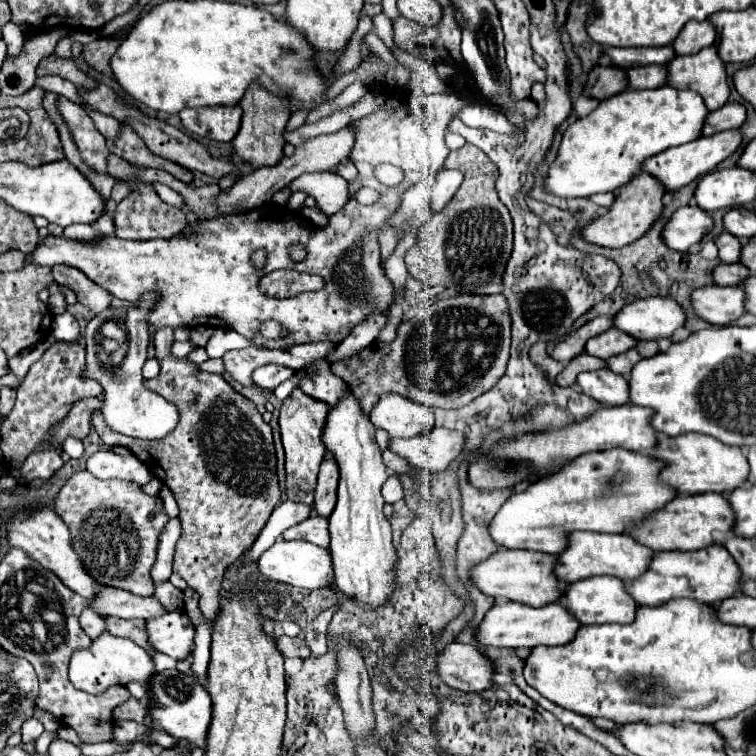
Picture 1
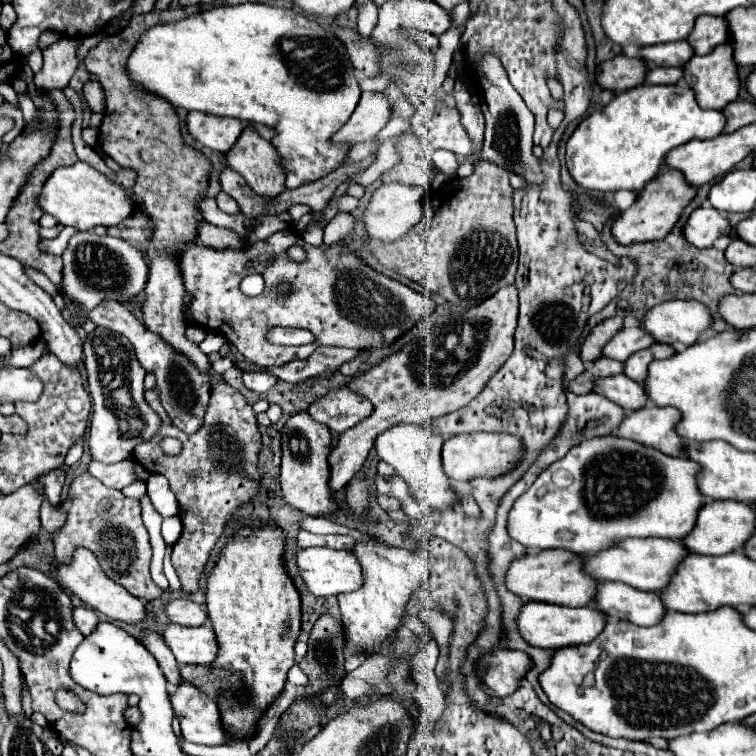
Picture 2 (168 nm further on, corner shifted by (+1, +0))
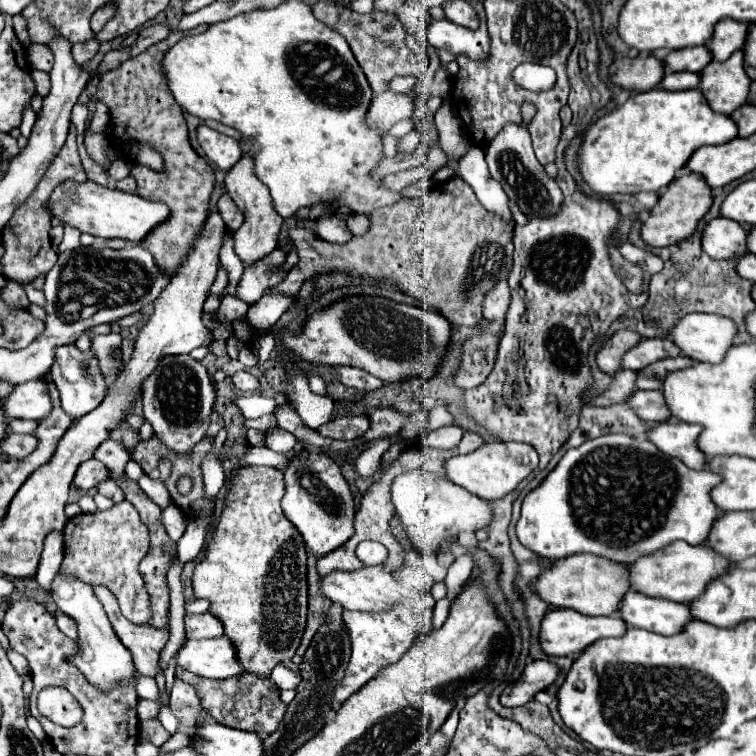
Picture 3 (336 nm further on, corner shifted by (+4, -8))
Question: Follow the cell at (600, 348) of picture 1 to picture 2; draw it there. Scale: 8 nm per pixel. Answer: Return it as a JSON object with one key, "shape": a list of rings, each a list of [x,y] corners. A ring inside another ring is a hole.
{"shape":[[[621,328],[603,346],[603,356],[613,360],[627,360],[627,356],[651,346],[653,342],[655,340],[651,340],[651,336],[647,336],[647,332],[643,332],[641,328]]]}

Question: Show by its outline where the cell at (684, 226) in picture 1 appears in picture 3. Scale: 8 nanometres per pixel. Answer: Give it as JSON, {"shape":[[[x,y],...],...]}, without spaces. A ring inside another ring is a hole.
{"shape":[[[714,218],[704,230],[702,248],[714,260],[730,260],[746,254],[746,236],[748,232],[736,220]]]}

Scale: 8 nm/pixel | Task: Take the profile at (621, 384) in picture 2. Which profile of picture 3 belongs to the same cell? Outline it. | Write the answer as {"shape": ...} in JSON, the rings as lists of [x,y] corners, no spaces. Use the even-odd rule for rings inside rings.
{"shape":[[[636,390],[634,396],[630,396],[628,404],[636,410],[640,418],[652,424],[660,424],[672,418],[664,394],[660,390]]]}

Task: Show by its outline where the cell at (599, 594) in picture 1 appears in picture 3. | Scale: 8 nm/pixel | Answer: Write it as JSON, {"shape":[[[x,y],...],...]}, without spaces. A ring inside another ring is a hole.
{"shape":[[[630,590],[624,596],[620,604],[620,616],[632,628],[646,628],[650,632],[664,636],[674,636],[682,632],[688,620],[692,622],[694,618],[690,614],[688,604],[646,596],[636,590]]]}

